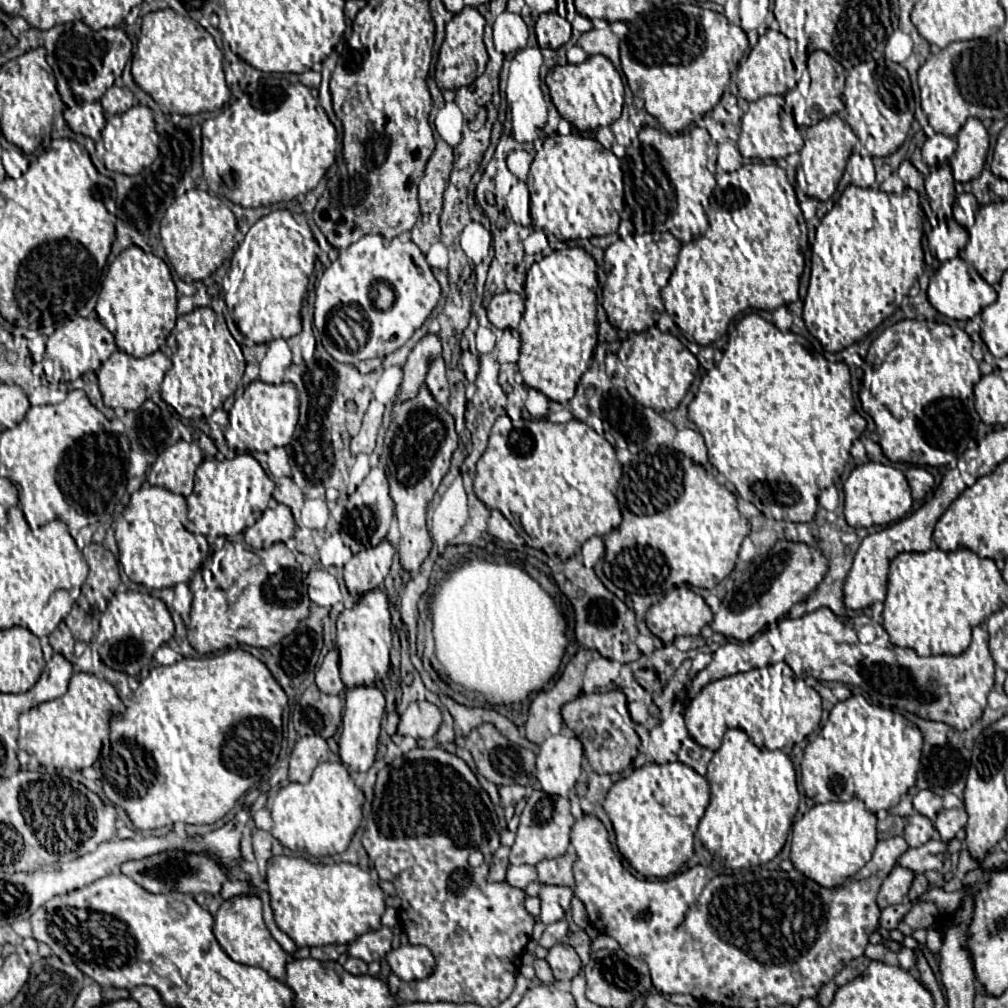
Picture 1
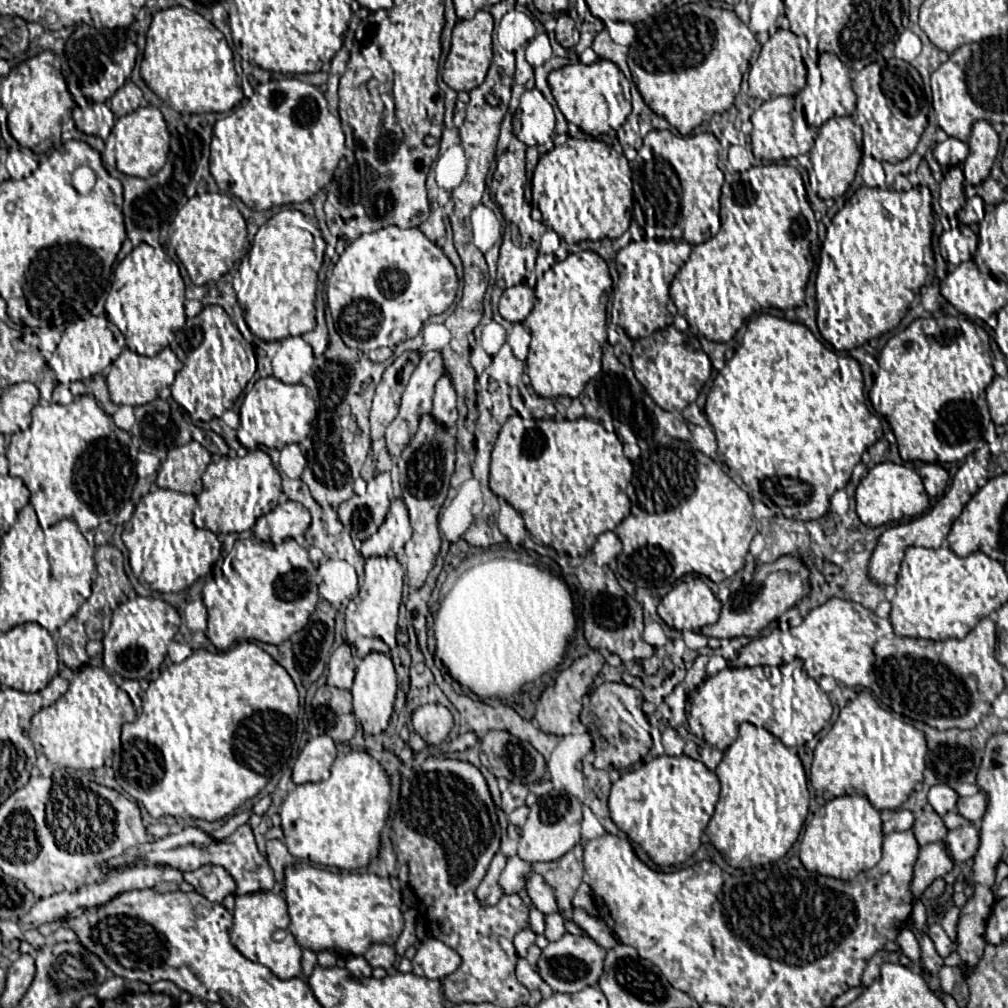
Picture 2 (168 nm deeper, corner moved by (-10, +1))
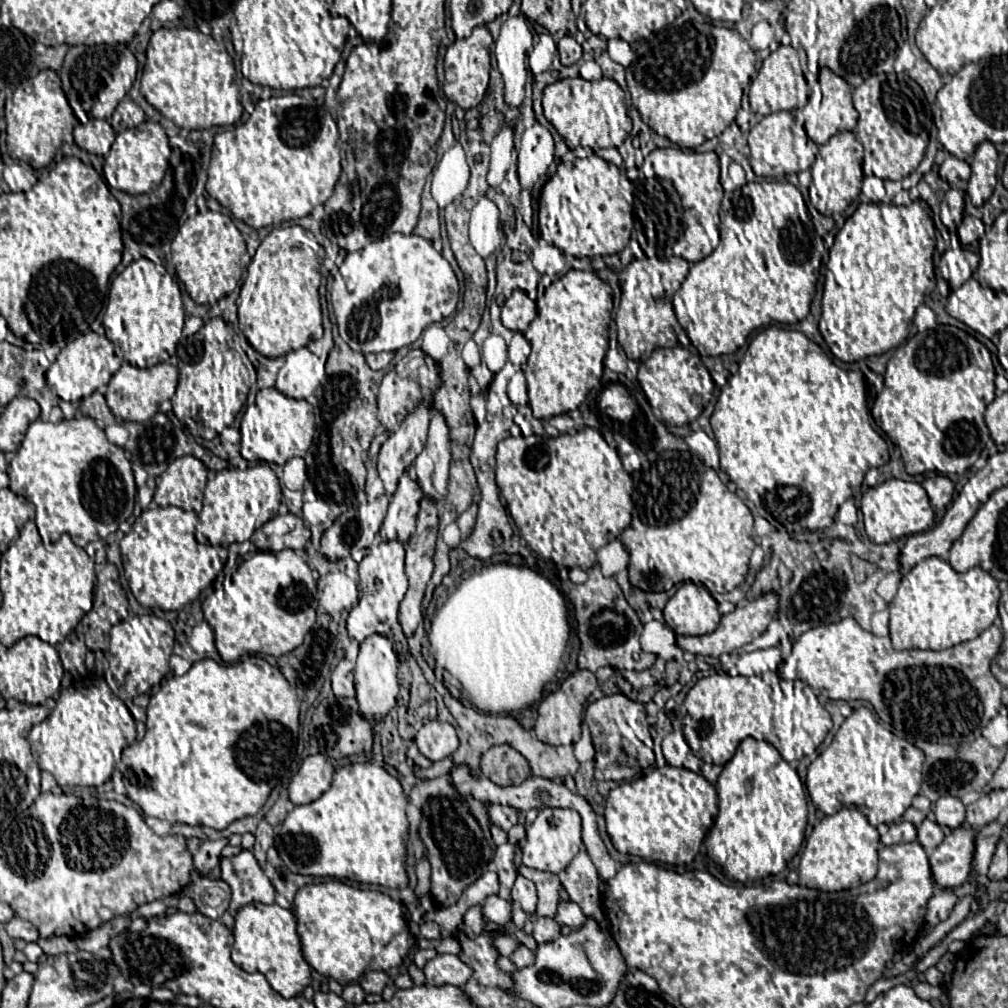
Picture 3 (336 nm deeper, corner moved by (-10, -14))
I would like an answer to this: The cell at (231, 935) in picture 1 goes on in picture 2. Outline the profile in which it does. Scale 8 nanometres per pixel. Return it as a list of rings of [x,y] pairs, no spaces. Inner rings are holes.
[[[253,892],[253,894],[235,898],[231,942],[245,958],[267,966],[281,980],[295,978],[301,972],[301,948],[295,942],[293,934],[289,932],[287,904],[283,898],[275,896],[273,892]],[[277,930],[283,932],[283,938],[279,938],[279,940],[273,938],[273,934]]]

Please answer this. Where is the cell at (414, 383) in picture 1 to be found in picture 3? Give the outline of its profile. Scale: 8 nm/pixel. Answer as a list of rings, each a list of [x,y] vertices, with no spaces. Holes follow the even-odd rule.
[[[421,401],[421,405],[405,417],[405,421],[391,433],[391,437],[381,445],[377,471],[385,485],[385,495],[391,497],[397,479],[413,465],[413,459],[421,453],[429,427],[429,405]]]

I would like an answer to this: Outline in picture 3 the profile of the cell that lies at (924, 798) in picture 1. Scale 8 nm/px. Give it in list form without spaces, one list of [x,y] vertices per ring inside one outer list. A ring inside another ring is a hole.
[[[945,795],[935,803],[935,817],[939,825],[955,829],[965,821],[965,805],[957,797]]]

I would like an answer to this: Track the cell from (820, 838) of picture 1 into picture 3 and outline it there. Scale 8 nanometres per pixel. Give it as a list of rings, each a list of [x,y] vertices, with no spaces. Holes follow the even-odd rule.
[[[843,807],[835,815],[823,817],[811,837],[805,841],[799,865],[799,885],[819,889],[819,891],[843,891],[859,887],[877,875],[877,847],[879,833],[867,821],[867,817],[857,811]]]

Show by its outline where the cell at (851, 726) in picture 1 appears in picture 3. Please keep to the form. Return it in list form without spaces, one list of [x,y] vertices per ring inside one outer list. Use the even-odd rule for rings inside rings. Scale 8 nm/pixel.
[[[859,707],[843,721],[831,745],[809,765],[805,785],[817,809],[825,815],[853,805],[877,827],[879,823],[895,823],[911,805],[911,799],[921,789],[923,759],[921,749],[883,727],[873,710]]]

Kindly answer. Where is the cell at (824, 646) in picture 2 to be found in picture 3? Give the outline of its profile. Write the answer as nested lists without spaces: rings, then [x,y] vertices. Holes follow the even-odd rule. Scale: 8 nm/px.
[[[847,617],[839,623],[821,625],[803,633],[793,643],[791,654],[779,669],[778,676],[787,680],[805,681],[813,689],[825,691],[829,699],[865,699],[875,707],[875,713],[895,729],[895,733],[903,733],[907,739],[913,737],[925,739],[929,743],[945,743],[957,747],[963,743],[973,743],[977,737],[981,737],[985,725],[1001,709],[1001,685],[989,669],[989,663],[997,655],[1001,641],[1001,629],[997,625],[991,625],[979,637],[945,651],[895,651],[889,637],[877,637],[869,631],[863,631],[853,617]]]

